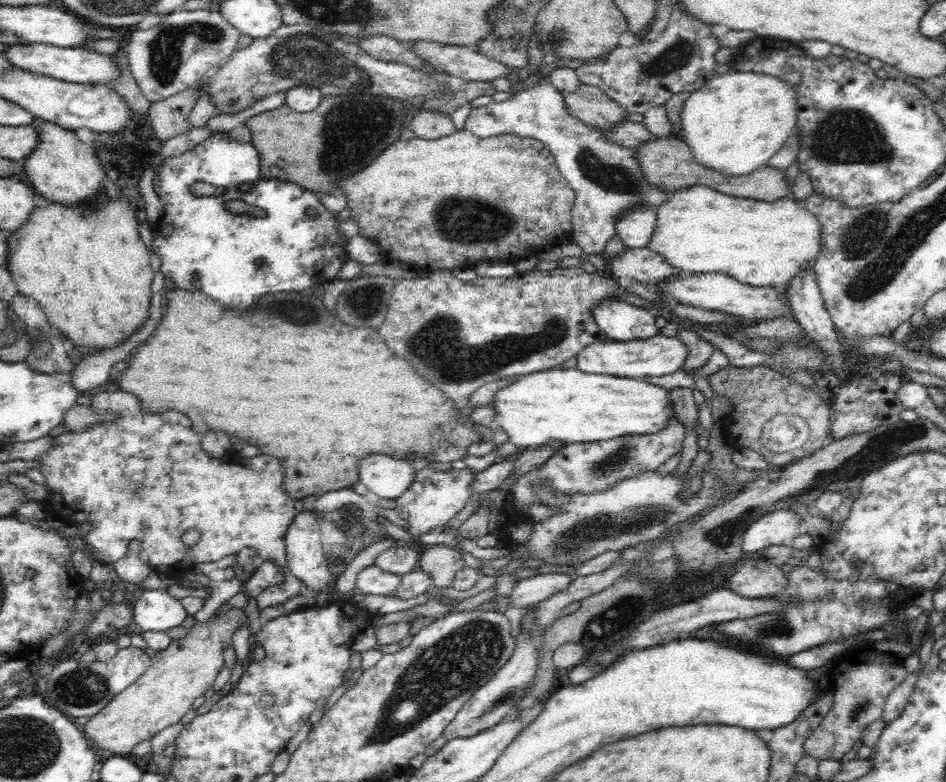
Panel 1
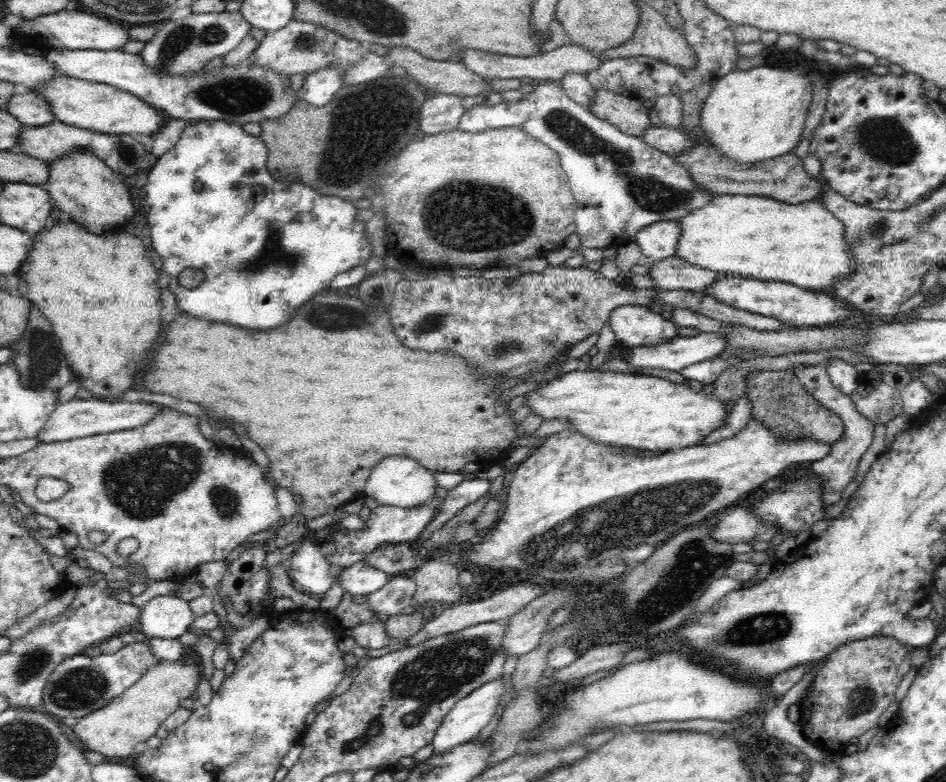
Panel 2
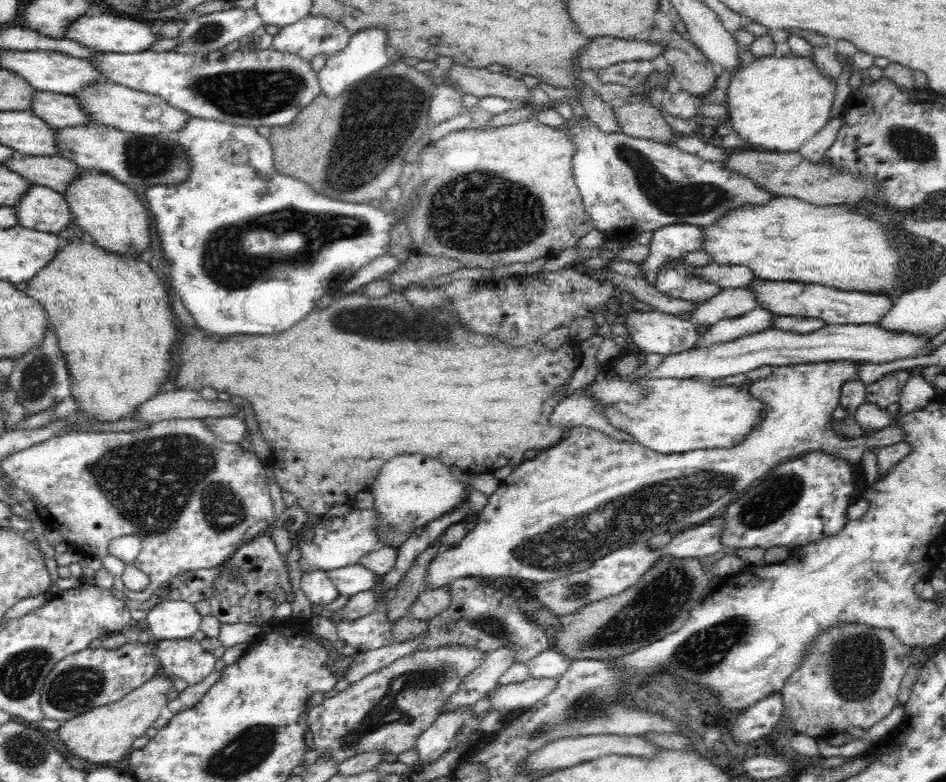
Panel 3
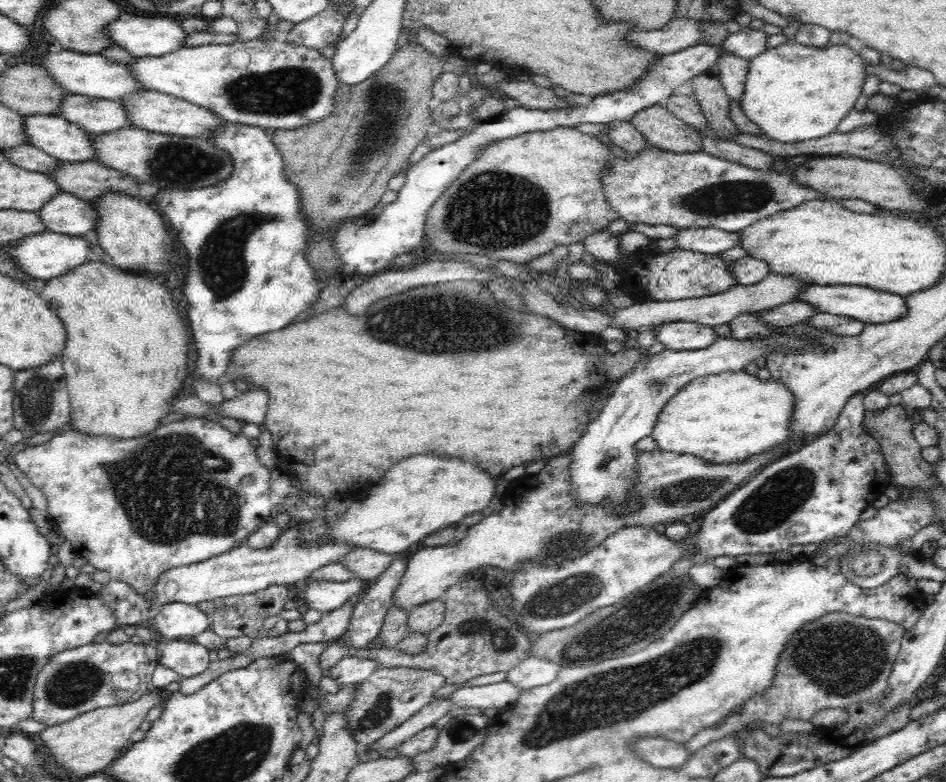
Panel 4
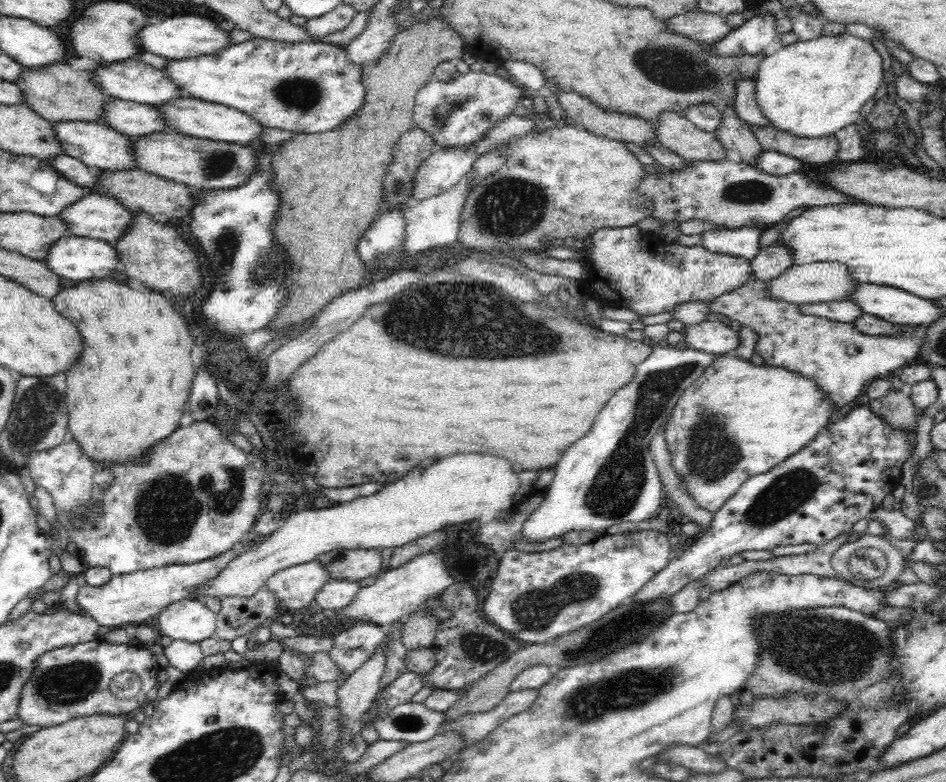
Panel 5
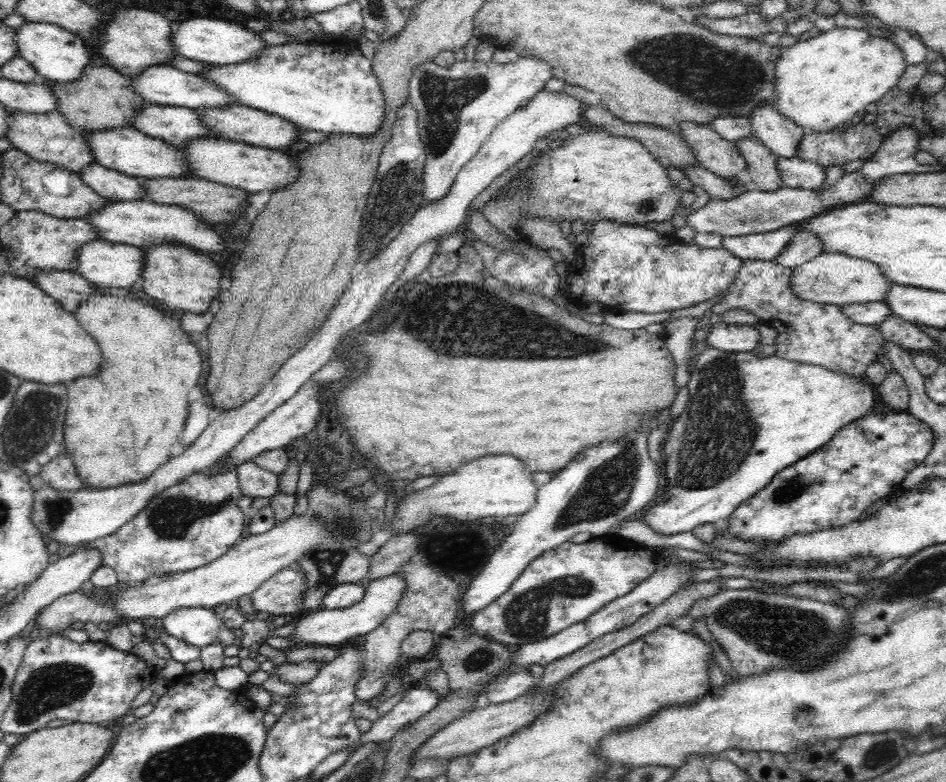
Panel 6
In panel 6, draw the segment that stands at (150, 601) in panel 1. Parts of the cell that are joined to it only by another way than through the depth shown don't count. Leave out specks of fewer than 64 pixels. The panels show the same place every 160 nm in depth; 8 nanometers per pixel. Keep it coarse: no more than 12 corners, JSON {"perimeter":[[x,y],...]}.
{"perimeter":[[202,606],[168,614],[165,634],[202,648],[217,642],[220,616]]}

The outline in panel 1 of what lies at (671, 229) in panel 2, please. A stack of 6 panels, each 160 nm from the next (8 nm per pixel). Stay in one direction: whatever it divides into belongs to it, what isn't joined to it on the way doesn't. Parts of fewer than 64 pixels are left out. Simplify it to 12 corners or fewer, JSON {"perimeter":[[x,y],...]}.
{"perimeter":[[630,208],[614,221],[627,248],[644,248],[656,228],[655,210]]}

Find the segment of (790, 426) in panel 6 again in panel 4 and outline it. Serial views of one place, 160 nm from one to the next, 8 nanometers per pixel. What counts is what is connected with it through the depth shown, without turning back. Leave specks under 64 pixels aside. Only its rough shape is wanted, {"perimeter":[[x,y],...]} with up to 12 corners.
{"perimeter":[[745,370],[692,379],[650,436],[746,460],[788,438],[792,393]]}

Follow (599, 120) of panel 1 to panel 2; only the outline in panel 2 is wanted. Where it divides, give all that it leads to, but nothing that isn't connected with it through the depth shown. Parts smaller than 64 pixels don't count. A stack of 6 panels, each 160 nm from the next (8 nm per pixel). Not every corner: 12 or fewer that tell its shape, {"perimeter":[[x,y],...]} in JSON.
{"perimeter":[[595,89],[586,108],[623,134],[642,137],[654,123],[642,103]]}

